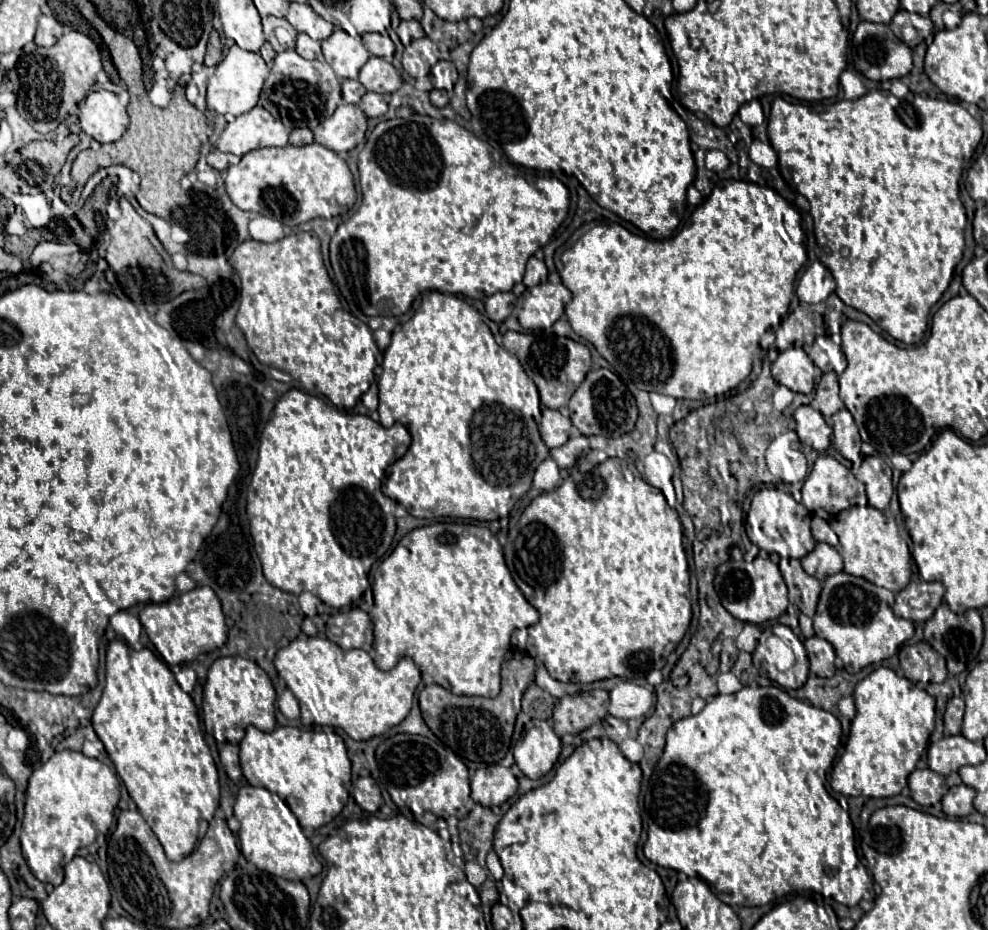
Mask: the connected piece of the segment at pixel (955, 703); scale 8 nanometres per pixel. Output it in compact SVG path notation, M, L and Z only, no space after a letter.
M953 697L947 703L947 711L945 711L945 735L959 735L961 733L964 713L964 700L961 697Z

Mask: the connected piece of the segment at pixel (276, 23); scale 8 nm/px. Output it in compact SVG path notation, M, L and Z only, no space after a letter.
M271 15L265 17L265 19L263 19L263 33L265 33L265 39L271 43L271 47L273 47L277 53L295 47L297 31L289 25L287 19L271 17Z

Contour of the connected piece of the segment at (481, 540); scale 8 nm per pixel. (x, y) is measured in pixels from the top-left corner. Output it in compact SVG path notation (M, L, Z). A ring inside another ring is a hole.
M435 523L435 525L427 525L427 527L419 527L413 529L411 533L407 533L399 545L393 549L393 553L379 563L379 569L373 575L373 597L375 597L375 607L371 611L371 621L373 621L373 633L375 633L375 665L381 671L389 671L397 665L399 659L403 657L411 657L415 661L415 665L419 667L421 677L429 676L431 681L426 683L437 683L441 687L445 687L447 691L453 691L455 695L481 695L481 697L493 697L499 693L499 669L501 669L501 661L503 655L509 649L509 637L513 633L515 627L523 629L529 627L533 623L537 623L539 615L537 609L533 605L527 603L527 599L521 595L519 587L513 583L509 569L505 563L502 546L499 545L497 537L479 525L469 525L469 523Z

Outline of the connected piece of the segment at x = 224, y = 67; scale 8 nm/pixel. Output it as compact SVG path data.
M231 45L227 55L223 57L223 61L217 65L215 73L211 75L209 83L207 83L207 107L225 115L243 115L249 109L253 109L259 101L259 93L261 87L265 83L269 75L269 67L265 65L263 57L259 53L251 53L251 51L243 51L237 45Z

